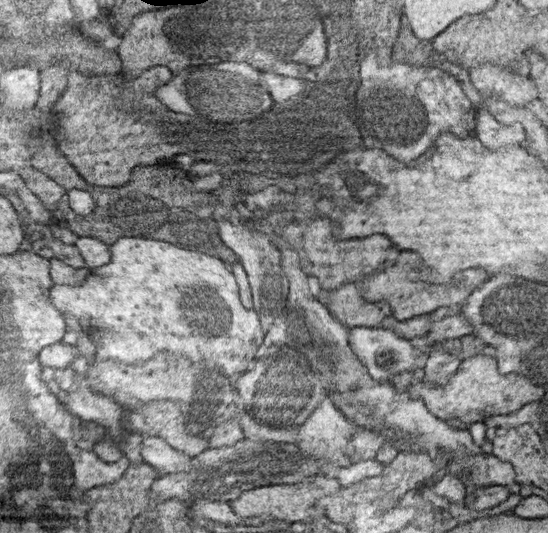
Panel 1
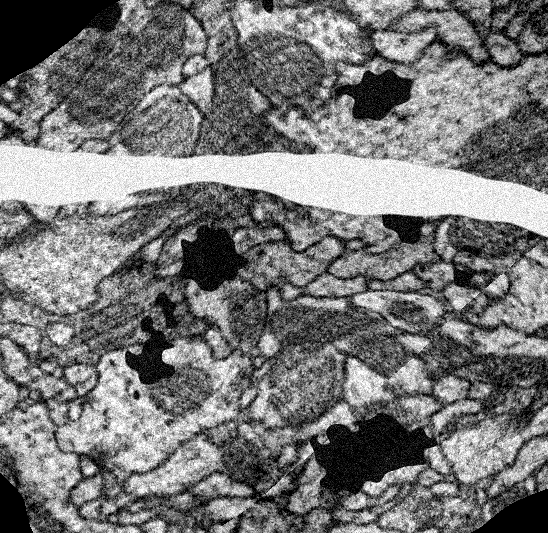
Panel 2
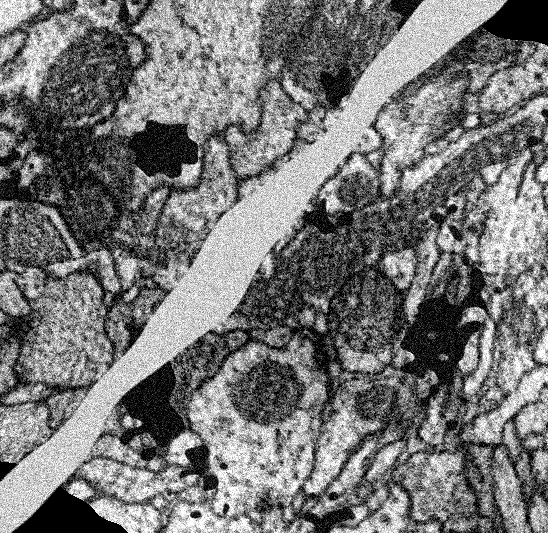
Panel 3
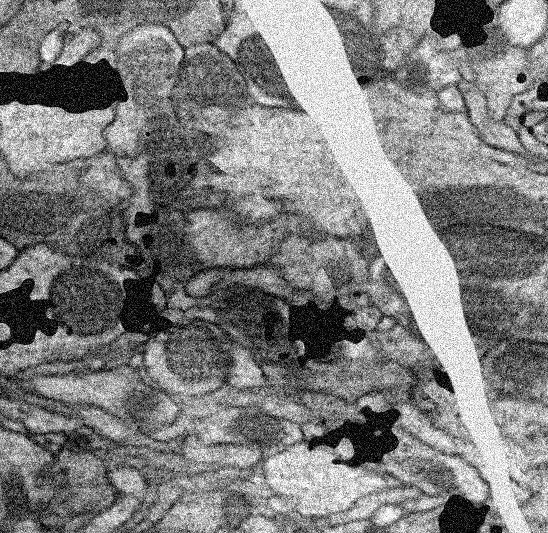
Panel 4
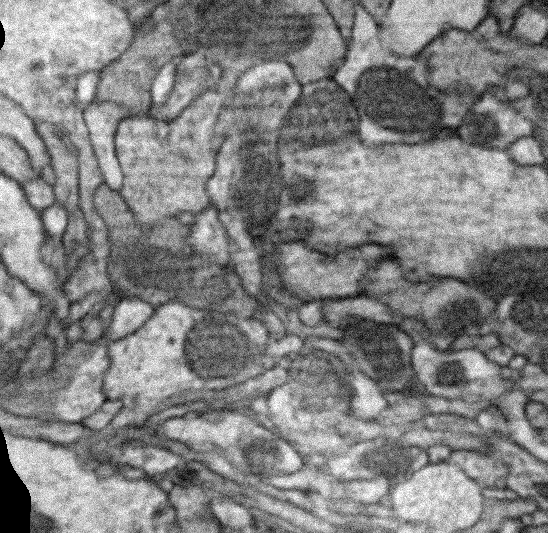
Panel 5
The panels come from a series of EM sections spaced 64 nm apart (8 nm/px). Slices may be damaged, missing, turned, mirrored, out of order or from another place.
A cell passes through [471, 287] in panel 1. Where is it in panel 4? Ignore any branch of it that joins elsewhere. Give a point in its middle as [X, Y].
[336, 265]

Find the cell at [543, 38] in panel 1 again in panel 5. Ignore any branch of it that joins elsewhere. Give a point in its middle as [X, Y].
[458, 61]

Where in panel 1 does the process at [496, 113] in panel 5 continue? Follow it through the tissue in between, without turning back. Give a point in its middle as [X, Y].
[493, 79]

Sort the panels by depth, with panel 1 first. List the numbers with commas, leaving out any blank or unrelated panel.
1, 2, 3, 4, 5

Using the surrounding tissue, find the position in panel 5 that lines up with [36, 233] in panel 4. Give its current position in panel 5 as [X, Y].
[168, 289]

